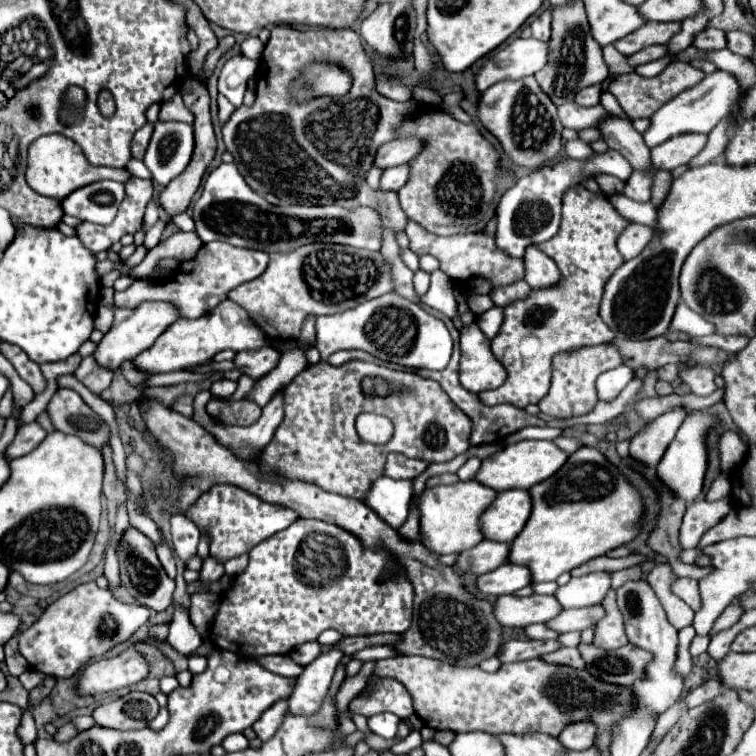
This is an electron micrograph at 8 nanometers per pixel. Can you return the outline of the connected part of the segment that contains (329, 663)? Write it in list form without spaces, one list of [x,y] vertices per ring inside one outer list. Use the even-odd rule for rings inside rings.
[[[332,648],[304,668],[296,684],[296,692],[288,700],[290,712],[304,712],[308,716],[308,712],[316,712],[316,708],[320,708],[320,700],[324,700],[324,692],[328,692],[334,670],[342,658],[344,654],[338,648]]]

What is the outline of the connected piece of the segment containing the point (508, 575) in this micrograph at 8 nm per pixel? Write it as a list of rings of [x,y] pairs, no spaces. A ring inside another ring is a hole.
[[[502,564],[494,572],[488,572],[478,578],[478,588],[486,596],[502,596],[512,594],[524,586],[532,584],[532,572],[522,564]]]

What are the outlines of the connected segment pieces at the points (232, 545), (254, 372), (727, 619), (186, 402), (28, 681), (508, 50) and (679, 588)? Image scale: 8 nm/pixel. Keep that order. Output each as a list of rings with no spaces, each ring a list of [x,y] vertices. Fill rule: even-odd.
[[[216,484],[200,500],[188,510],[188,518],[200,528],[210,532],[210,556],[218,558],[220,562],[226,562],[234,556],[250,552],[256,544],[270,538],[272,534],[288,528],[292,522],[300,518],[300,514],[292,508],[268,504],[260,500],[258,496],[232,486],[232,484]]]
[[[272,346],[256,348],[256,350],[242,350],[236,354],[234,364],[256,380],[256,376],[266,376],[272,368],[276,368],[276,360],[280,360],[280,352]]]
[[[726,606],[726,610],[722,612],[722,616],[714,622],[714,626],[712,626],[712,630],[710,630],[710,636],[714,636],[714,634],[718,634],[718,632],[722,632],[722,630],[726,630],[726,628],[730,628],[740,616],[742,616],[742,612],[744,612],[744,608],[742,606]]]
[[[182,396],[182,398],[178,398],[170,408],[176,410],[176,412],[180,412],[182,416],[192,418],[192,396]]]
[[[26,670],[26,672],[19,676],[22,685],[28,687],[28,689],[36,688],[44,678],[48,678],[48,676],[44,676],[40,672],[32,672],[32,670]]]
[[[516,38],[506,48],[498,50],[496,54],[492,54],[486,60],[486,64],[476,74],[476,88],[478,88],[478,92],[484,92],[486,88],[490,88],[502,80],[522,80],[526,76],[536,74],[540,68],[544,68],[546,62],[548,62],[548,42],[540,42],[536,38]]]
[[[676,578],[672,584],[672,592],[682,598],[692,610],[700,608],[700,592],[698,592],[698,580],[692,578]]]

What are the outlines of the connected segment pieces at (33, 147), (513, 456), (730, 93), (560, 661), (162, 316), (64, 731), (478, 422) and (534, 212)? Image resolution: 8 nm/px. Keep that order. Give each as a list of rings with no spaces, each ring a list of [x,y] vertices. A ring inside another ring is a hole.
[[[48,134],[30,144],[28,150],[28,170],[26,170],[26,180],[28,184],[46,197],[62,201],[66,196],[78,188],[98,182],[98,180],[116,180],[116,182],[126,182],[132,174],[128,170],[116,170],[107,166],[92,166],[88,160],[84,160],[82,150],[66,136],[60,134]]]
[[[522,440],[522,442],[510,444],[502,450],[498,450],[496,454],[492,454],[490,458],[482,460],[476,480],[498,492],[512,490],[512,488],[530,490],[532,486],[544,482],[554,472],[558,472],[566,460],[568,460],[568,454],[564,450],[560,450],[552,440]]]
[[[716,70],[708,74],[704,80],[700,80],[696,86],[680,92],[674,96],[670,102],[666,102],[654,116],[652,116],[652,126],[648,132],[644,132],[644,142],[648,148],[654,148],[656,144],[662,144],[670,140],[672,136],[686,134],[686,132],[704,132],[708,134],[724,116],[730,114],[730,108],[734,106],[736,98],[740,92],[740,84],[734,74]]]
[[[560,648],[554,654],[544,654],[540,660],[548,664],[558,664],[558,666],[570,666],[570,668],[582,668],[584,660],[578,652],[578,648]]]
[[[100,288],[100,304],[114,308],[114,322],[112,322],[112,328],[100,340],[94,356],[96,356],[98,364],[102,364],[104,368],[112,368],[112,370],[118,370],[124,360],[132,360],[134,356],[144,352],[148,346],[152,346],[154,340],[170,324],[174,324],[180,318],[176,312],[176,306],[172,302],[142,302],[138,308],[132,308],[132,310],[116,308],[112,304],[112,290],[110,288]]]
[[[68,722],[68,724],[64,724],[62,728],[58,728],[58,734],[54,736],[54,740],[58,740],[58,742],[68,742],[68,740],[72,740],[76,734],[78,734],[78,728],[76,728],[72,722]]]
[[[424,306],[430,314],[434,314],[434,316],[438,316],[438,318],[442,318],[446,324],[448,324],[448,330],[450,330],[450,334],[452,334],[452,340],[454,340],[454,352],[452,352],[452,358],[450,358],[450,364],[444,368],[444,370],[416,370],[420,376],[426,376],[426,378],[432,378],[432,380],[436,380],[440,386],[442,386],[442,390],[450,396],[450,400],[462,410],[462,412],[466,412],[466,414],[470,414],[470,420],[472,420],[472,436],[470,436],[470,444],[472,446],[480,446],[480,444],[488,444],[488,442],[500,442],[502,438],[506,438],[508,434],[512,434],[512,432],[516,432],[516,430],[520,430],[520,428],[524,428],[524,426],[546,426],[546,422],[540,418],[540,416],[532,416],[532,414],[528,414],[526,410],[522,410],[522,408],[516,408],[516,406],[512,406],[512,404],[500,404],[500,406],[482,406],[480,402],[478,402],[478,396],[474,394],[474,392],[468,392],[468,390],[464,390],[462,386],[460,386],[460,382],[458,382],[458,360],[460,360],[460,348],[458,348],[458,330],[454,328],[454,324],[452,324],[452,320],[446,316],[446,314],[442,314],[442,312],[438,312],[438,310],[432,310],[432,308],[428,308],[428,306]]]
[[[608,150],[606,154],[594,154],[586,162],[566,158],[560,164],[548,164],[544,168],[538,168],[536,172],[530,172],[526,178],[518,180],[510,190],[506,190],[506,194],[502,196],[496,208],[496,216],[498,216],[496,244],[500,246],[500,250],[506,252],[508,256],[518,258],[524,254],[528,244],[540,244],[552,238],[560,226],[560,202],[562,202],[562,194],[566,192],[566,188],[576,186],[584,178],[592,174],[596,176],[600,172],[616,176],[622,182],[626,182],[632,174],[632,168],[618,152]]]

